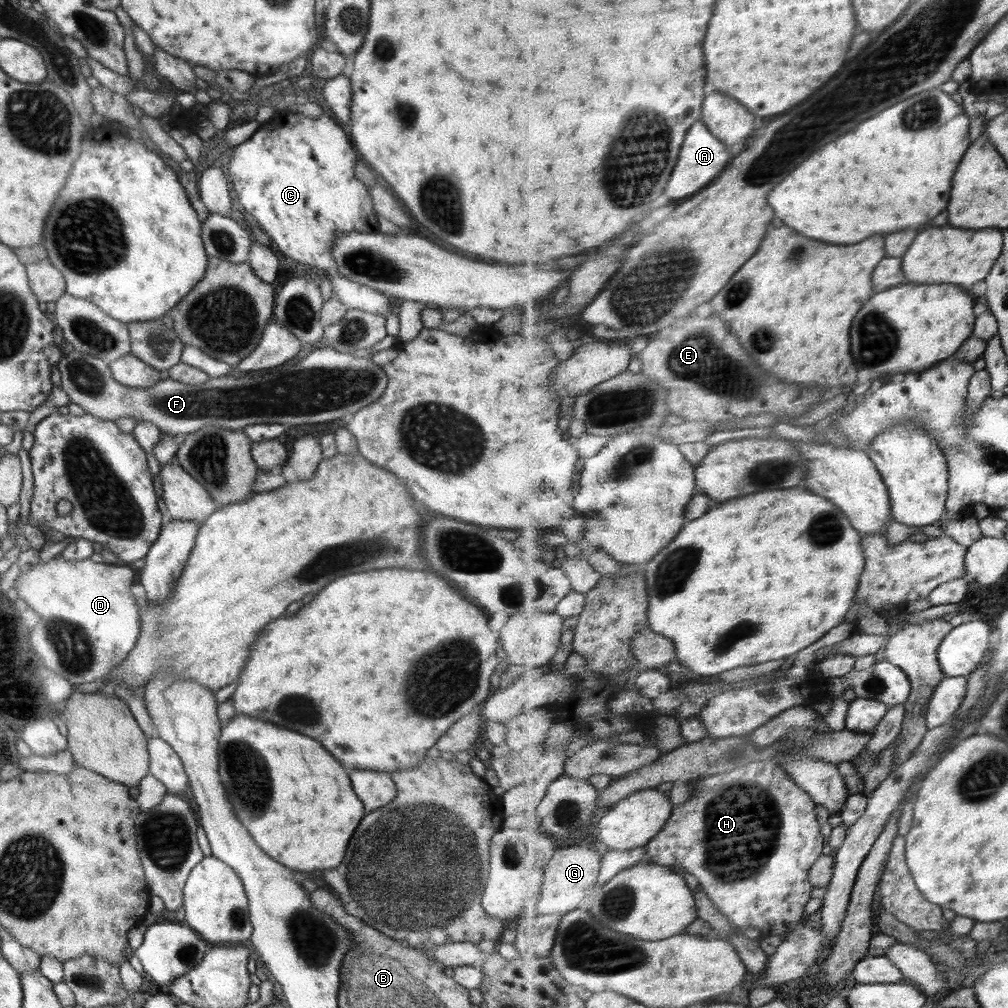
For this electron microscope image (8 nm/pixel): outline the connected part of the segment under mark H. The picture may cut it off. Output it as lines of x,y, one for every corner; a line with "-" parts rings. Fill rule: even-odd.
760,760
742,769
738,768
725,774
703,777
698,780
695,791
689,796
689,799
684,804
675,808
673,816
670,817
665,829
649,842
647,845
648,852
644,860
687,871
695,875
703,889
720,907
720,911
740,928
753,928
763,938
788,935
804,924
807,919
807,913
804,909
808,906
808,902
812,900
813,890
816,888
815,884
811,881
811,873
818,859
824,855
824,844
826,844
824,836
828,833
828,830
827,827
820,826
820,820
818,820
816,815
818,805
813,799
813,795
809,791
804,790
802,785
798,784
796,779
790,775
790,772
785,767
779,765
776,760

